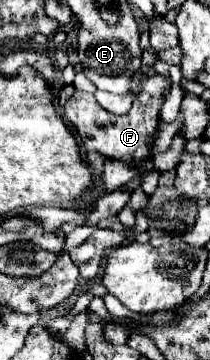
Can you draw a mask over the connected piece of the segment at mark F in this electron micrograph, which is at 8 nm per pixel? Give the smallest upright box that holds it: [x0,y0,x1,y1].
[63,76,169,168]

